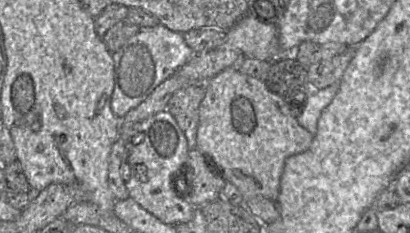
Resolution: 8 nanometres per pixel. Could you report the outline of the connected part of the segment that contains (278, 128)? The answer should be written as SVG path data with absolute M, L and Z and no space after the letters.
M227 68L205 83L205 96L199 107L196 148L214 164L221 177L232 183L244 199L263 197L277 200L285 160L308 150L314 135L299 125L285 99L272 93L262 79L241 73L237 68Z

